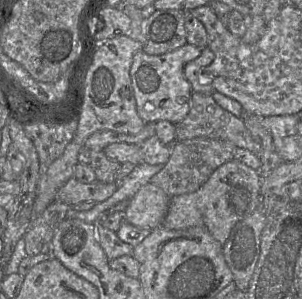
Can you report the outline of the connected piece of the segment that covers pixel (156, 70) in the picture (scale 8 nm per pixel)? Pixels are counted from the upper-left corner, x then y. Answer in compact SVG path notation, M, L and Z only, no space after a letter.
M186 43L161 55L150 55L143 49L136 52L130 69L130 77L137 112L146 123L167 120L176 124L186 117L191 107L193 90L184 76L184 67L188 62L196 59L202 49Z

